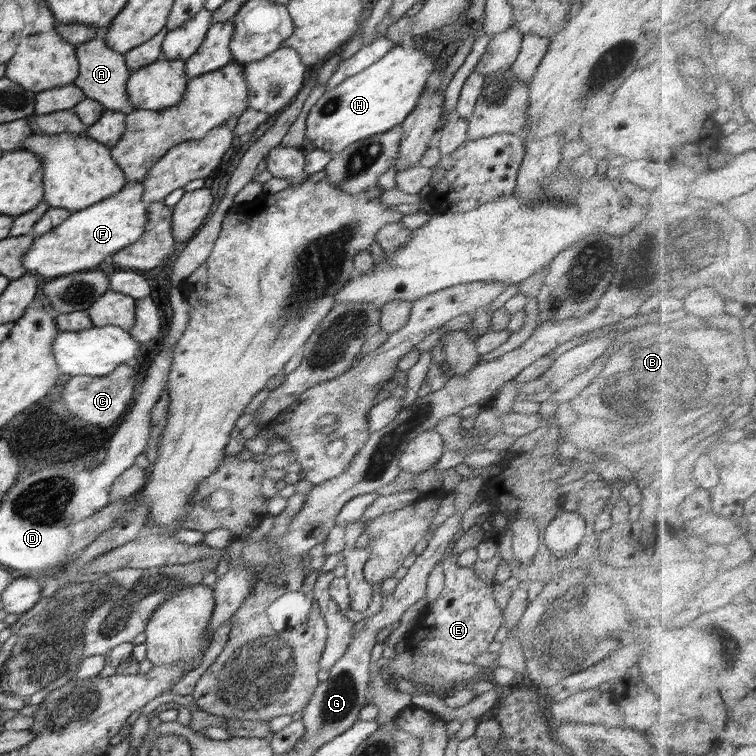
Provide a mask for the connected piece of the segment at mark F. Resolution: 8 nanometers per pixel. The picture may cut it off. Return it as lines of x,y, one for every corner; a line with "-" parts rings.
133,181
112,196
83,208
71,215
45,235
37,236
21,256
21,265
28,273
55,279
70,273
91,271
107,256
135,243
144,232
148,202
142,200
144,187

